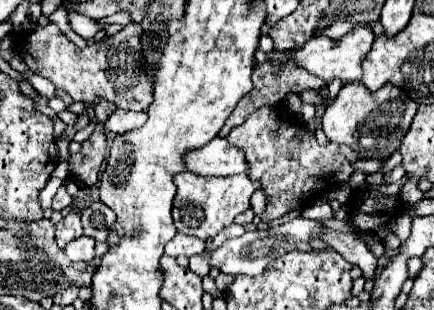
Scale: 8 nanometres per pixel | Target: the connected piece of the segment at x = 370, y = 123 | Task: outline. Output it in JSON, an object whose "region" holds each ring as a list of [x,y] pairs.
{"region":[[[346,81],[336,99],[322,115],[322,129],[334,143],[346,143],[362,153],[364,159],[388,159],[408,133],[418,105],[394,83],[370,93],[362,81]]]}

